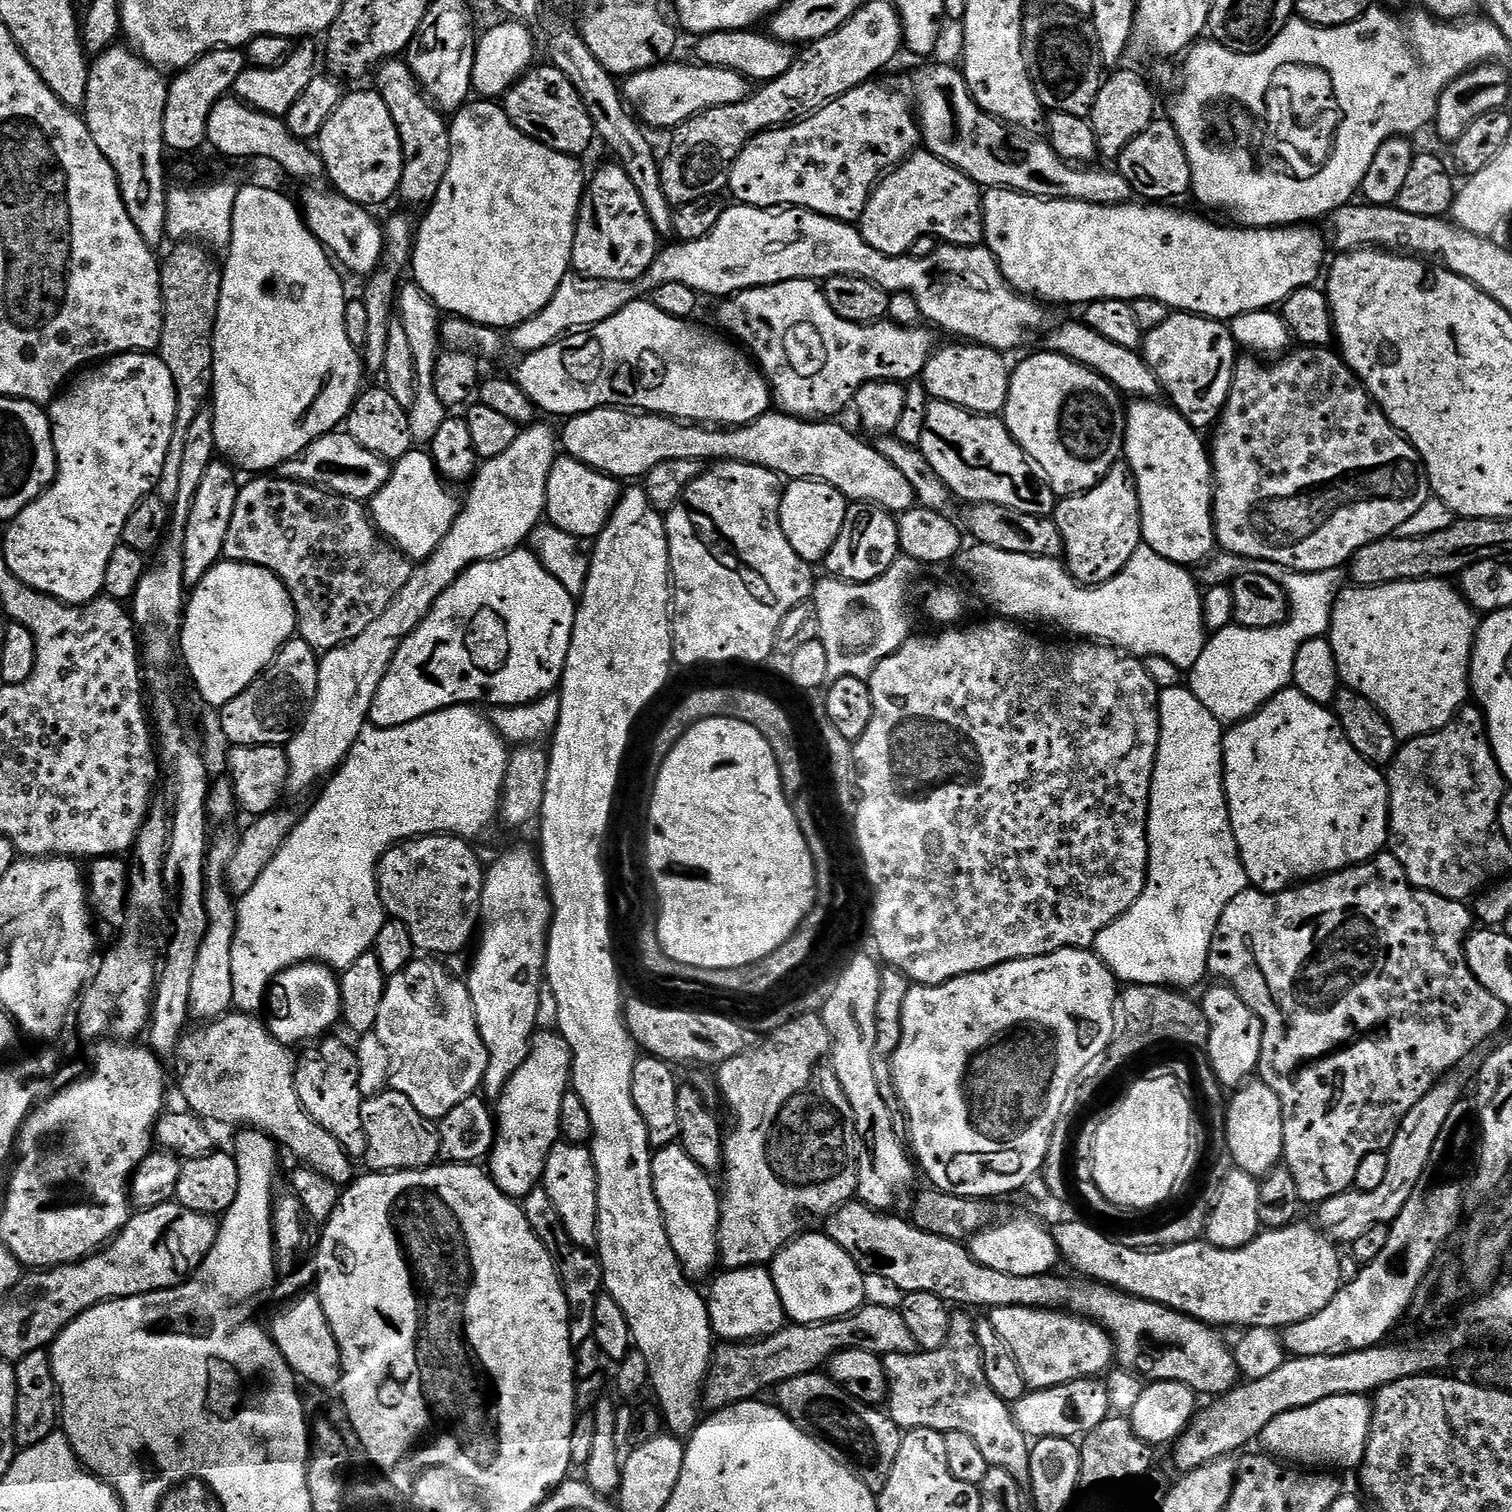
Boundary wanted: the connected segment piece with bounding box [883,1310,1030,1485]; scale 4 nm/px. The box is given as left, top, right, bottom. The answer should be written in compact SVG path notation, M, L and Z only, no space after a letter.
M964 1310L952 1312L950 1334L946 1342L933 1352L917 1350L909 1356L883 1357L888 1379L888 1417L904 1432L910 1430L938 1430L970 1434L982 1450L990 1468L1001 1468L1014 1474L1022 1485L1030 1478L1029 1437L1016 1424L1013 1409L986 1382L982 1370L982 1350L978 1346L976 1320Z

